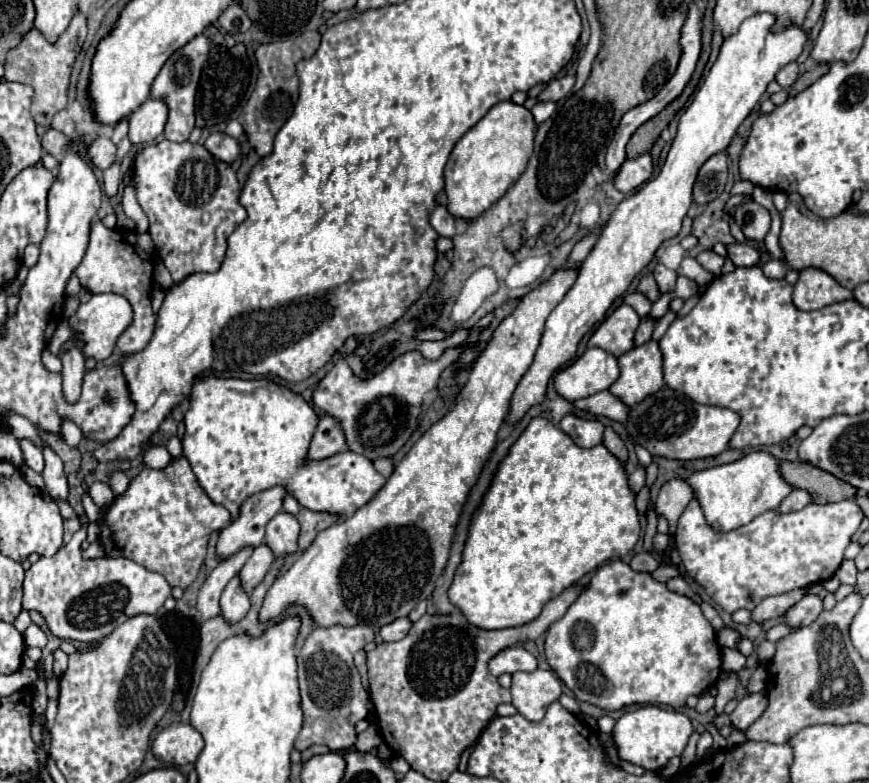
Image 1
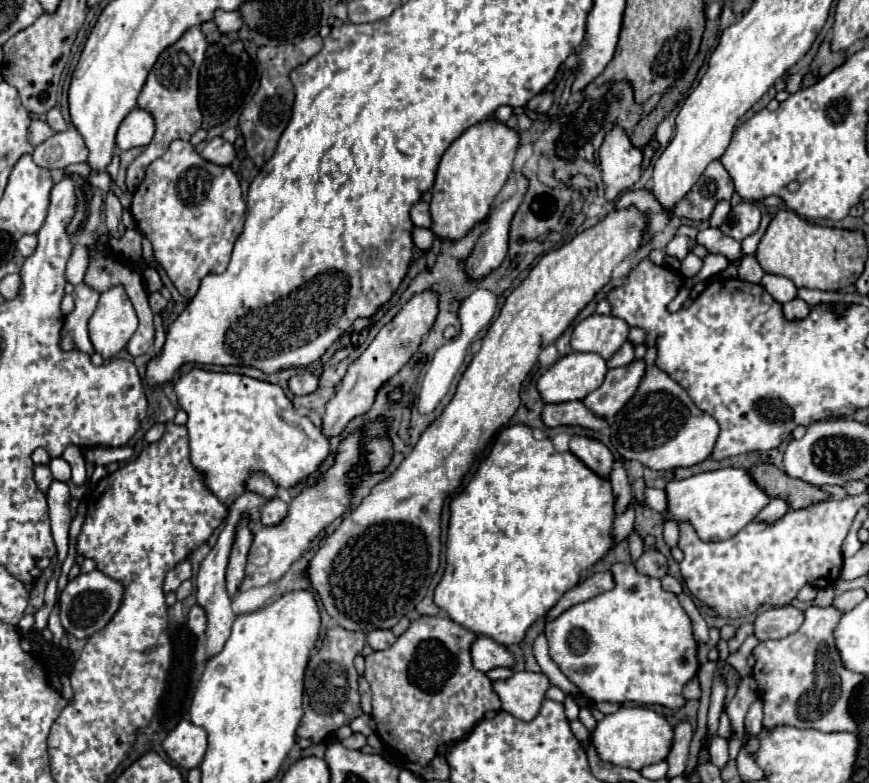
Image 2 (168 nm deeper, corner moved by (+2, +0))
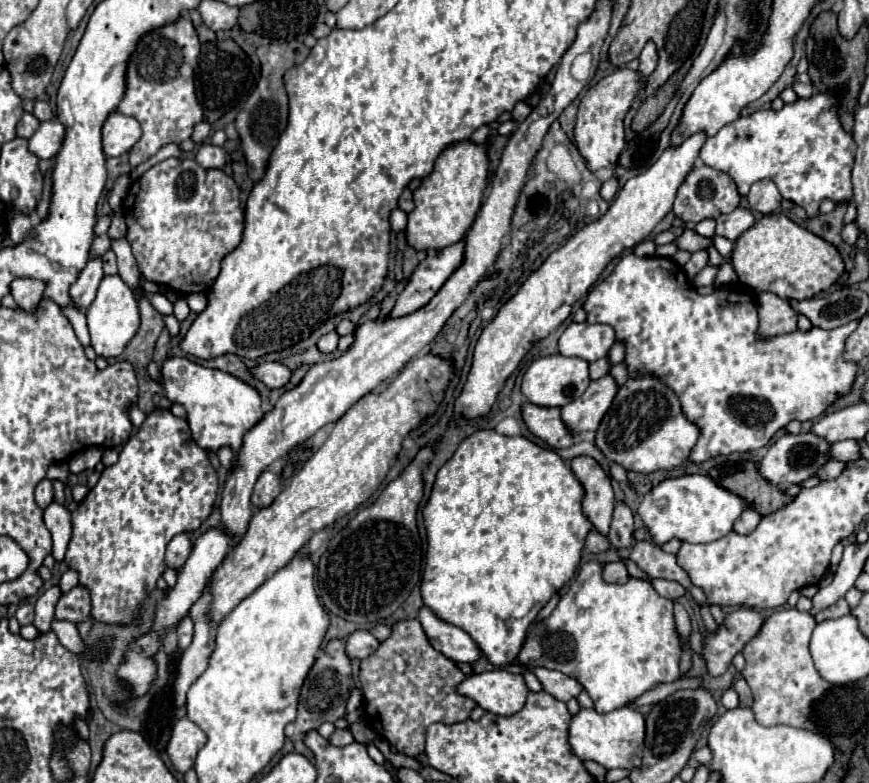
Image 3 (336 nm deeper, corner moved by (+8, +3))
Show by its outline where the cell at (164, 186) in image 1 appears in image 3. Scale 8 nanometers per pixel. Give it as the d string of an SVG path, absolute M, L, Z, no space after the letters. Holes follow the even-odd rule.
M168 158L142 174L136 182L136 190L130 190L124 202L124 218L128 226L126 240L144 278L154 284L168 286L178 294L206 294L220 274L220 262L242 240L244 212L238 196L240 190L234 178L226 176L222 170L204 170L192 158Z

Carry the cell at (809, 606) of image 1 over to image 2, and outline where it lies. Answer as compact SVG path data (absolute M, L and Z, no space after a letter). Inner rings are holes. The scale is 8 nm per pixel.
M794 605L784 607L772 607L760 613L754 621L754 635L760 641L766 639L782 639L800 629L804 623L804 611Z

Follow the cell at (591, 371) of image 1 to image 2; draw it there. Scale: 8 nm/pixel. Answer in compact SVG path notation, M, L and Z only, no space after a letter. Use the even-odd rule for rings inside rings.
M570 353L538 379L538 391L546 403L584 399L600 387L606 371L606 361L596 353Z

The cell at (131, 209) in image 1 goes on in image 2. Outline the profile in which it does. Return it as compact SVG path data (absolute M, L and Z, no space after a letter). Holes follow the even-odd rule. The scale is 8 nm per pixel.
M190 27L174 45L170 45L158 57L156 65L152 67L152 71L146 79L146 85L138 97L138 107L142 107L154 115L156 135L154 135L152 143L146 147L146 151L140 157L136 157L126 171L126 189L130 193L134 193L134 189L144 179L146 167L168 149L170 141L174 141L174 139L188 141L192 137L192 133L196 129L200 129L202 115L198 109L198 73L204 63L206 47L208 47L208 43L206 43L206 37L200 31L200 27Z

